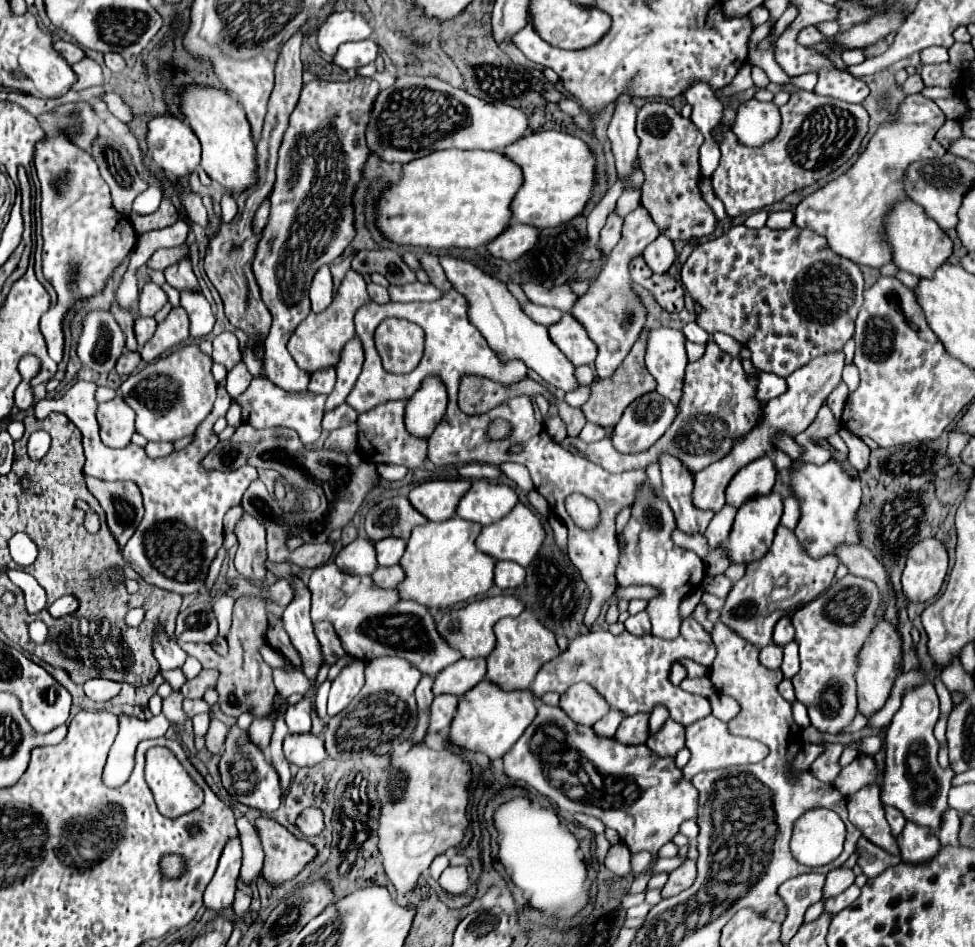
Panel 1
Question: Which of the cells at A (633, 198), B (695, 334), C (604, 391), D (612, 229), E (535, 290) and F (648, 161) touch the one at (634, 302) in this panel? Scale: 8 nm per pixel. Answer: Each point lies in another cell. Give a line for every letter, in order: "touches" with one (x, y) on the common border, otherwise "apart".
A: touches (631, 211)
B: apart
C: touches (623, 359)
D: touches (617, 242)
E: touches (574, 304)
F: touches (646, 209)

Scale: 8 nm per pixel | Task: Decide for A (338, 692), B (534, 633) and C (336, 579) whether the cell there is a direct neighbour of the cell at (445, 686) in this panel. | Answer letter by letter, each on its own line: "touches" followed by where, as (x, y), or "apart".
A: apart
B: touches (486, 668)
C: touches (446, 666)

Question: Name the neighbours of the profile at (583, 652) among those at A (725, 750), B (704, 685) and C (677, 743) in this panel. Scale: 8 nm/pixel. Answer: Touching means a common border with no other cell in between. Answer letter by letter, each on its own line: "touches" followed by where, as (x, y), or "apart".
A: touches (699, 719)
B: touches (693, 693)
C: touches (677, 721)

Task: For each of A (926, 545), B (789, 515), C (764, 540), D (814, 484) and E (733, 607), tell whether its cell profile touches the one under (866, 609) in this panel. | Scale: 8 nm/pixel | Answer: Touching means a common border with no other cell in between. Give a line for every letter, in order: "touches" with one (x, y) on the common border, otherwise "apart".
A: apart
B: apart
C: apart
D: apart
E: touches (814, 598)

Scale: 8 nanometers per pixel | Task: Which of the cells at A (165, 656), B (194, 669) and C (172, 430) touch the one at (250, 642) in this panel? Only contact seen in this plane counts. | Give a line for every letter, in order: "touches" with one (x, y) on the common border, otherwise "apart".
A: touches (184, 649)
B: touches (197, 660)
C: apart

